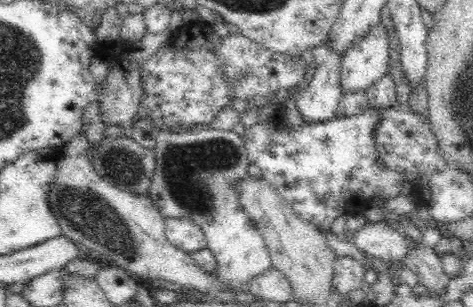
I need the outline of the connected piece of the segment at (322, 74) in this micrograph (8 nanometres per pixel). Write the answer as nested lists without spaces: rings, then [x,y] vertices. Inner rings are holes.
[[[325,39],[311,51],[316,68],[310,83],[298,95],[296,104],[305,122],[328,121],[336,117],[344,93],[340,82],[342,55],[332,50],[330,39]]]

